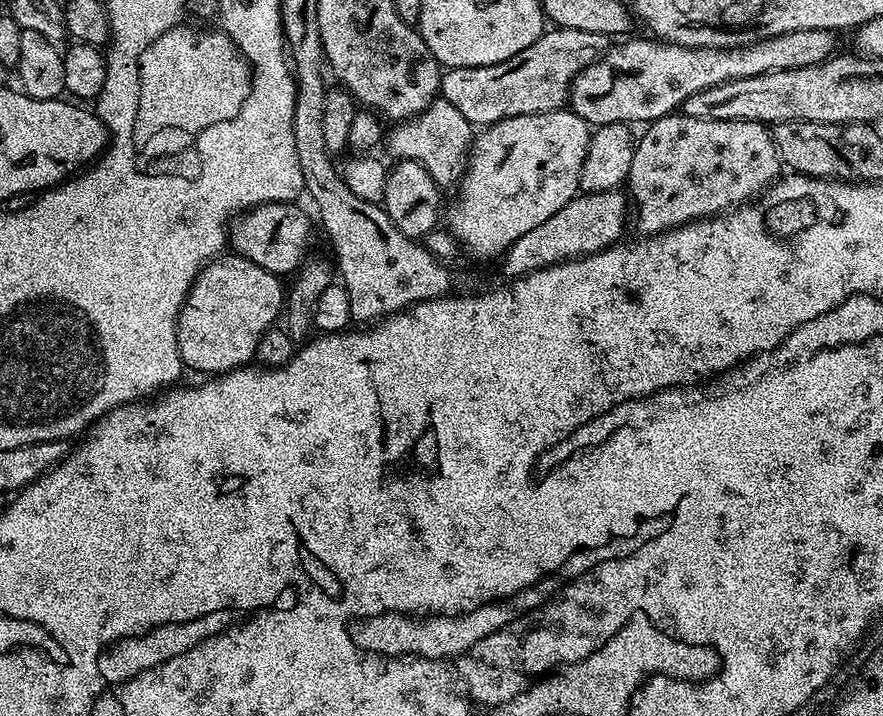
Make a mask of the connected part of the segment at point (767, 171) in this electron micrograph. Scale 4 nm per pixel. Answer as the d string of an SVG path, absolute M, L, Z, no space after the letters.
M673 114L651 121L641 132L644 133L641 136L639 133L636 140L634 162L630 162L630 174L626 181L626 192L634 205L634 220L636 216L636 228L640 231L637 233L641 237L658 236L660 233L668 232L672 228L681 228L682 225L690 224L694 220L703 220L709 216L714 216L755 201L769 186L776 183L782 172L780 152L777 150L776 143L772 137L772 128L767 124L759 124L753 120L703 120L693 116Z

